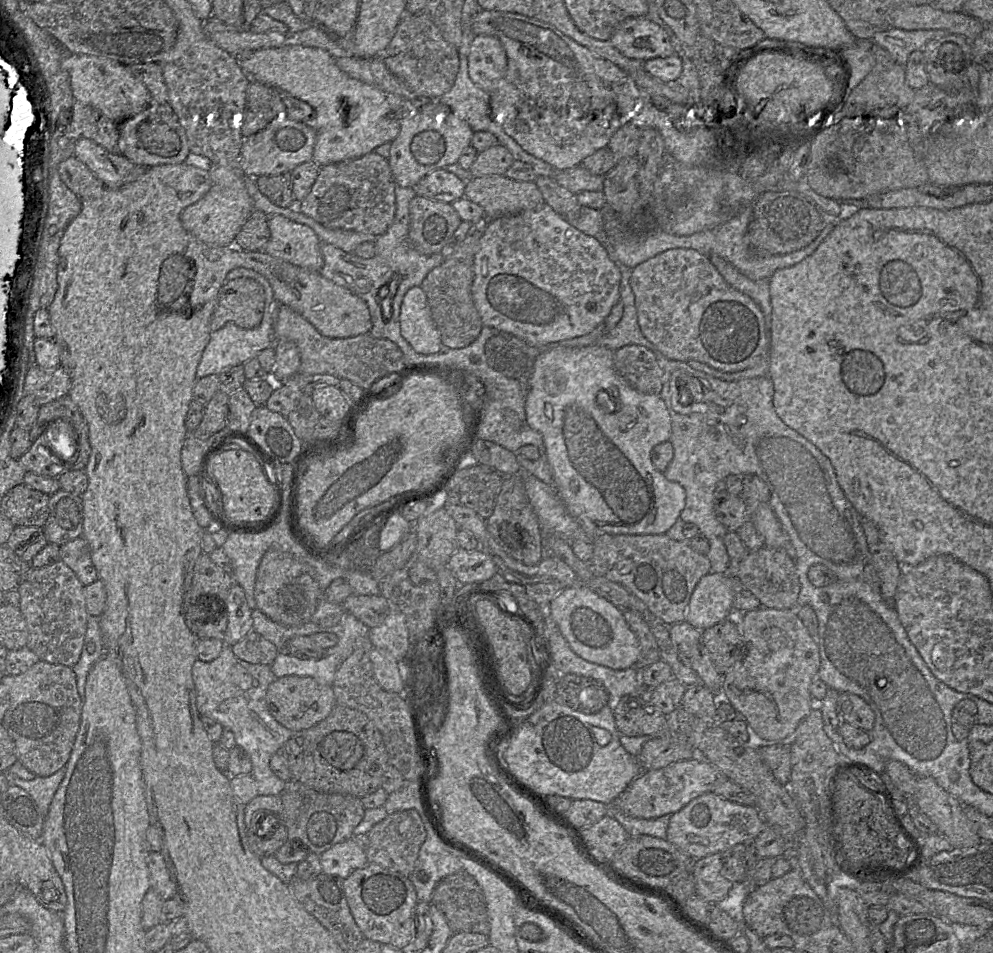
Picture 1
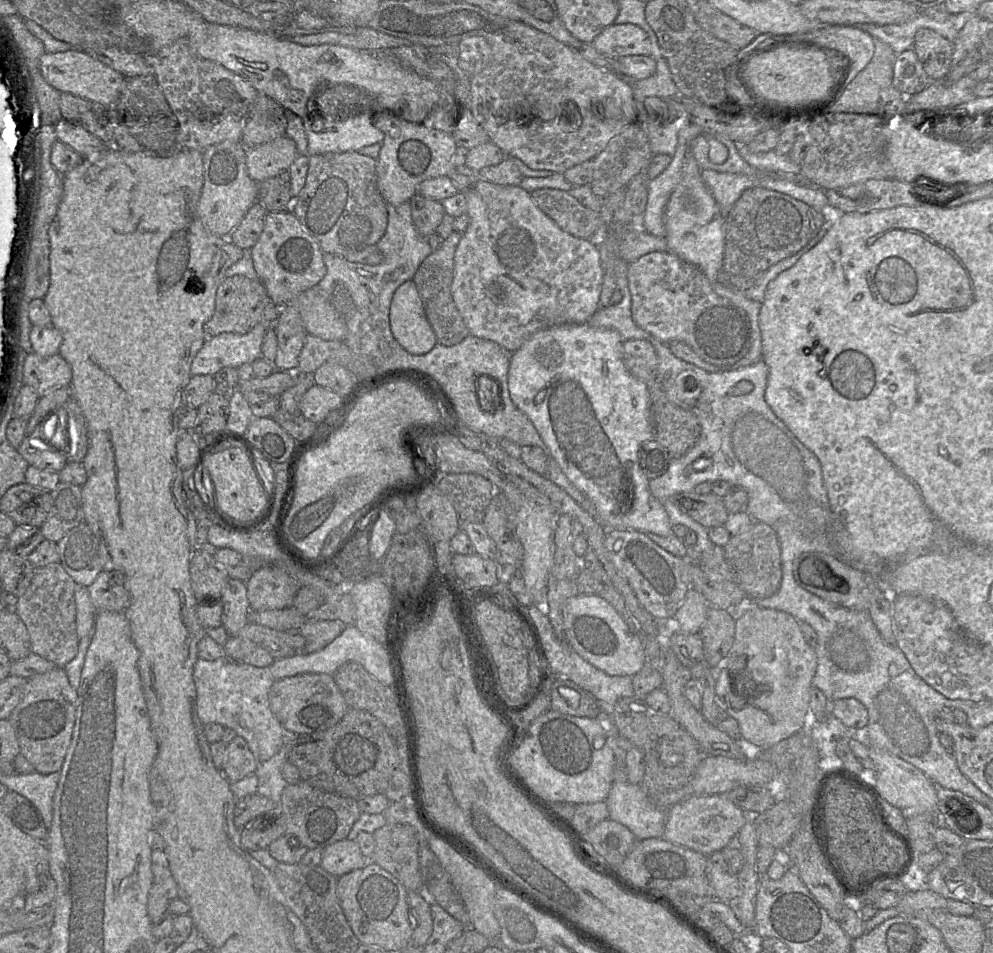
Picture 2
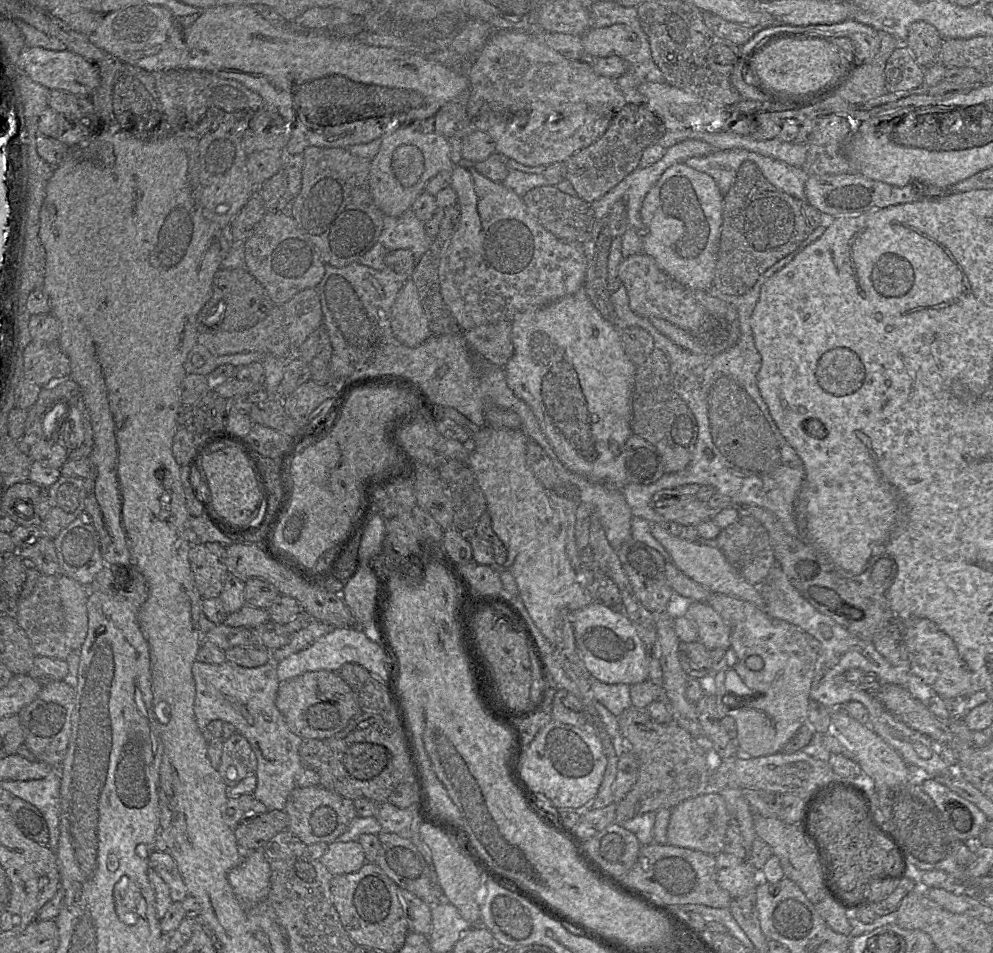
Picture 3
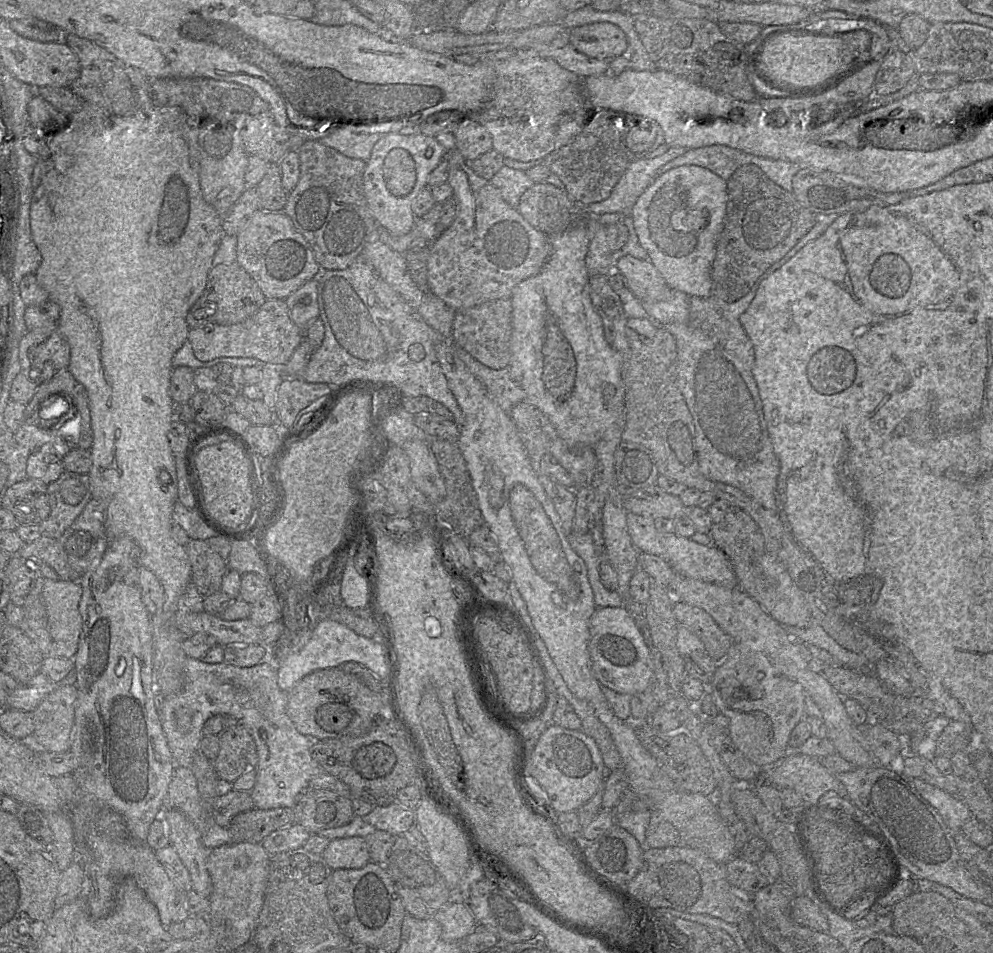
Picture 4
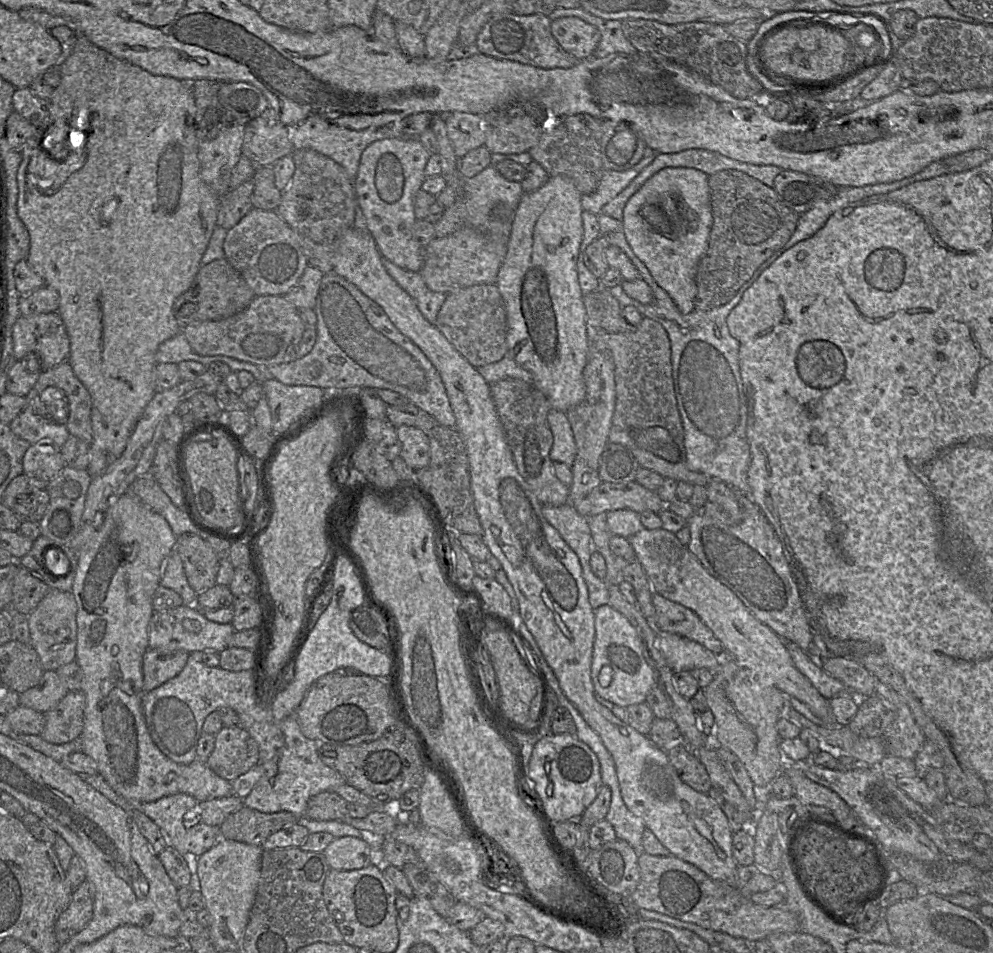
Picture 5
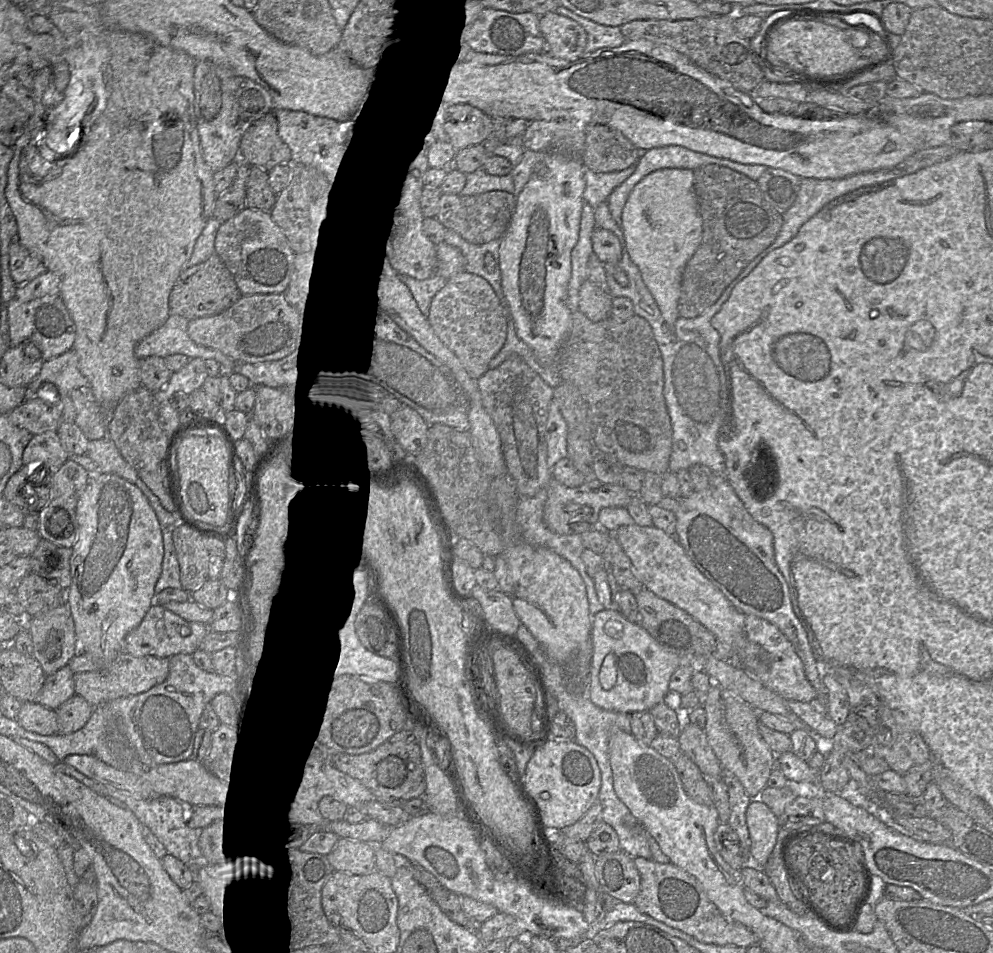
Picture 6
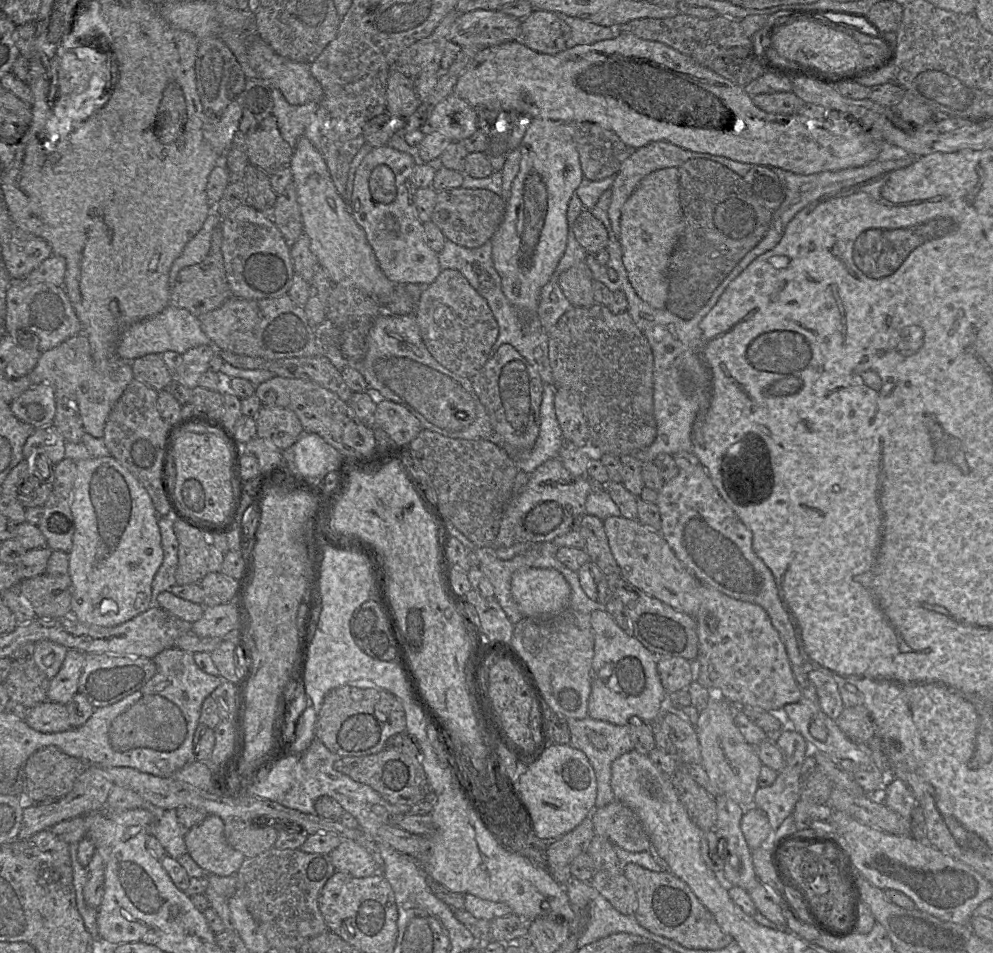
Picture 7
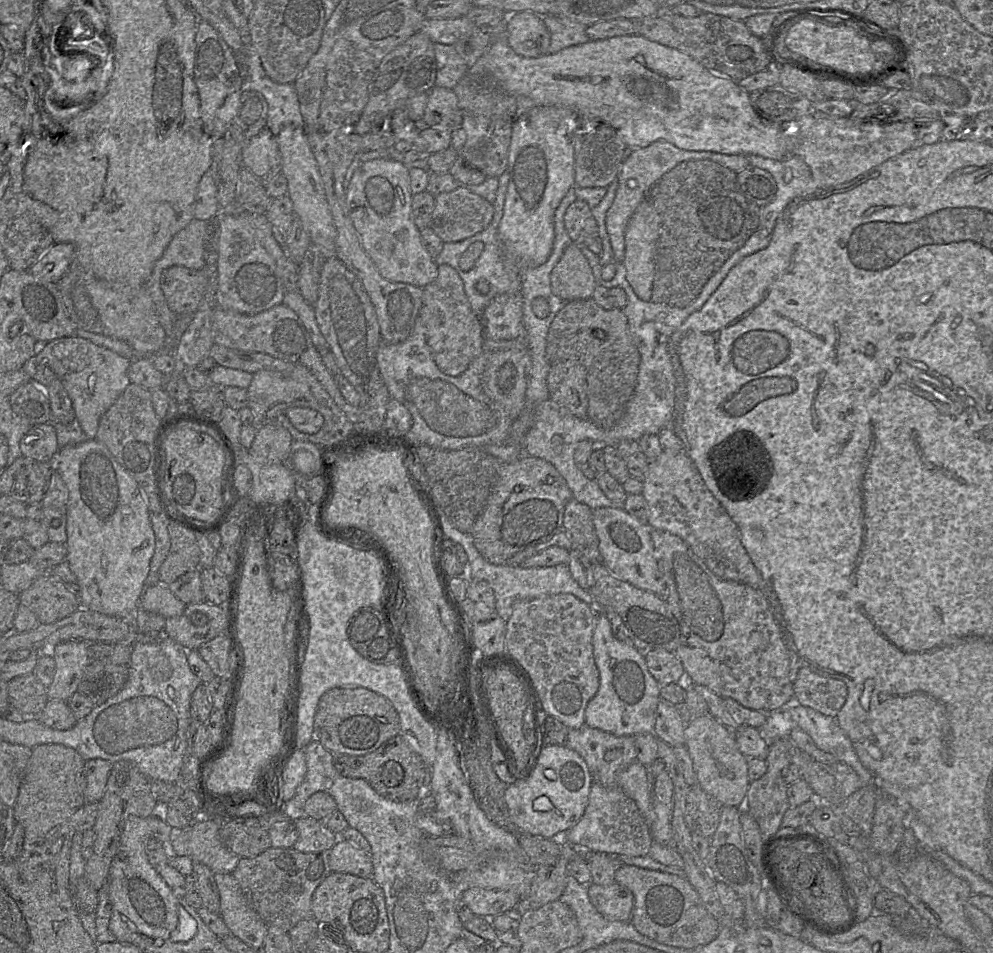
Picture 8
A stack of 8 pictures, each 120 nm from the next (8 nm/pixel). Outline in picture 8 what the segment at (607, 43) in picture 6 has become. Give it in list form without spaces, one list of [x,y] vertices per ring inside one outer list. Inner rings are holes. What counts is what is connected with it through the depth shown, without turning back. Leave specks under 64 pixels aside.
[[[544,15],[541,18],[551,36],[547,54],[555,54],[570,46],[581,45],[590,41],[586,33],[588,26],[553,15]]]

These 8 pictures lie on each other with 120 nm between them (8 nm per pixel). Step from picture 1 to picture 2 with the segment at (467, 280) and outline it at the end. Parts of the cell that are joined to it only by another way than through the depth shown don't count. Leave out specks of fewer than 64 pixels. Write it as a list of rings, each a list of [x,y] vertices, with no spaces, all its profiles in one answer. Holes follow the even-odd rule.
[[[467,214],[456,217],[453,222],[452,233],[438,249],[432,251],[425,258],[412,279],[420,294],[427,320],[435,333],[437,342],[444,346],[456,345],[470,335],[451,294],[455,250],[467,229],[468,223],[469,217]]]

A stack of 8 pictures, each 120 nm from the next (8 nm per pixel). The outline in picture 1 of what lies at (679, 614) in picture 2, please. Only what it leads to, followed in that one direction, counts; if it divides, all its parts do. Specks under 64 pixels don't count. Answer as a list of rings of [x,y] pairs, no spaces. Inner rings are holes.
[[[709,573],[694,588],[684,621],[703,631],[727,619],[733,609],[733,601],[732,576]]]

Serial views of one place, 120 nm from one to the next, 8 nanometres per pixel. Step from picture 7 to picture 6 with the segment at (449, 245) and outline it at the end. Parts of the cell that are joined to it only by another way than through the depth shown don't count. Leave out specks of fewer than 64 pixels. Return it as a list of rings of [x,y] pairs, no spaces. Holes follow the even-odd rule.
[[[446,229],[444,242],[460,249],[466,259],[465,272],[481,276],[493,282],[496,261],[499,261],[501,239],[484,244],[473,244],[453,230]]]

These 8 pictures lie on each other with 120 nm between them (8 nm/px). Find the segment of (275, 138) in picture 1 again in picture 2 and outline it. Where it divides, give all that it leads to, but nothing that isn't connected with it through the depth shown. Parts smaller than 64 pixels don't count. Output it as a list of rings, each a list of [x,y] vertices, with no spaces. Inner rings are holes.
[[[283,135],[252,149],[247,149],[248,174],[261,183],[277,174],[288,171],[298,156],[295,142]]]

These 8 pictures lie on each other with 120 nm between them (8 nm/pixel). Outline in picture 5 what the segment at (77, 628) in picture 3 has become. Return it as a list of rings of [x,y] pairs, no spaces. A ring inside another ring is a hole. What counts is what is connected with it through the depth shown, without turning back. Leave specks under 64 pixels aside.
[[[50,589],[48,594],[28,615],[30,645],[37,652],[44,671],[56,671],[76,659],[77,604],[71,592]]]

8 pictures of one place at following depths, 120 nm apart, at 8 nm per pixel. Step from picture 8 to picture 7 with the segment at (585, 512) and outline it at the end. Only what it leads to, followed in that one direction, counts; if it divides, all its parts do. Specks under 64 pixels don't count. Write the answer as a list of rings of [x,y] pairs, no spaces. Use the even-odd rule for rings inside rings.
[[[586,513],[576,520],[573,529],[577,529],[584,537],[586,541],[584,551],[589,555],[592,563],[605,575],[620,575],[619,566],[611,553],[601,519]]]

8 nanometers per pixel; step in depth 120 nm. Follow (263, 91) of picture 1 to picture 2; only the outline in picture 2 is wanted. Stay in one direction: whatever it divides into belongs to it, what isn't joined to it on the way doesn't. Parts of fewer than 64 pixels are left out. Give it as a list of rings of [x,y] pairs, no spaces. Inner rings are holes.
[[[258,93],[251,105],[241,143],[252,149],[285,135],[286,110],[272,98]]]

